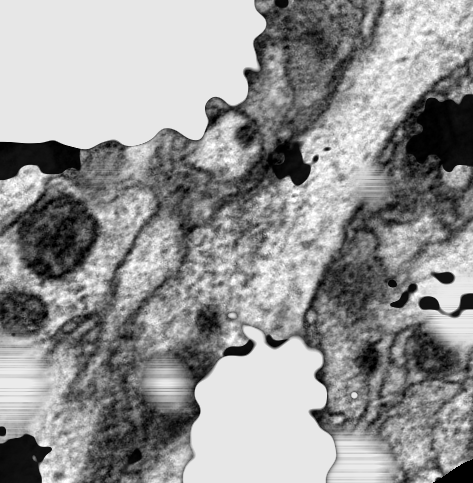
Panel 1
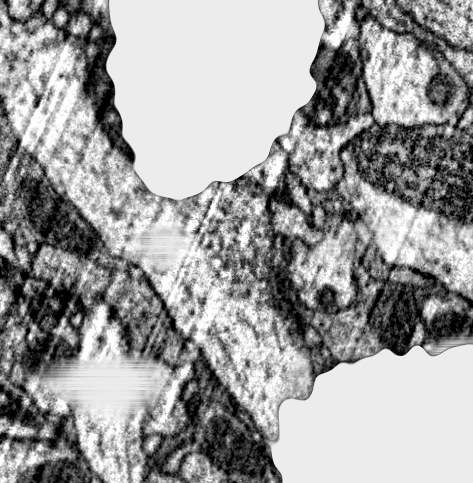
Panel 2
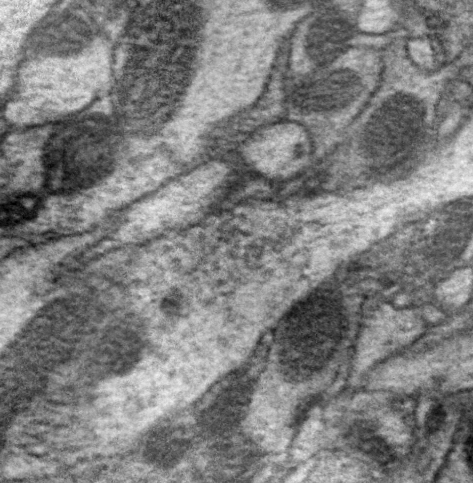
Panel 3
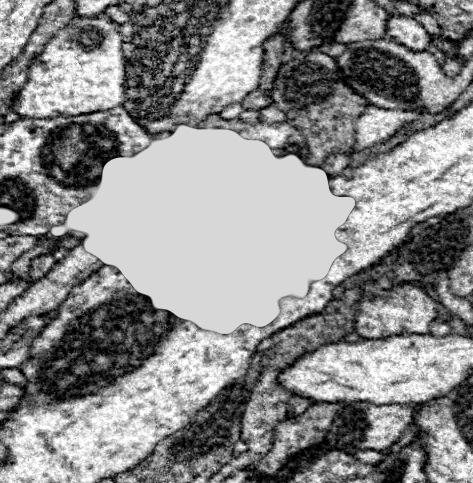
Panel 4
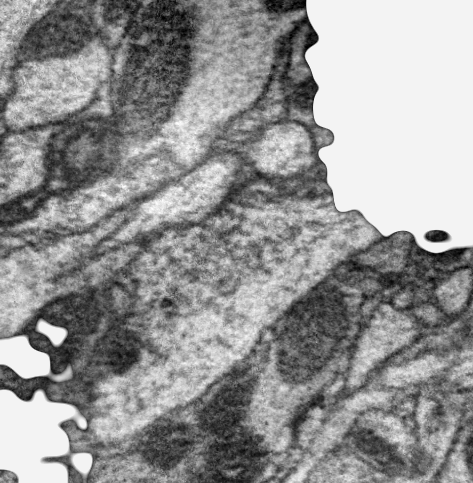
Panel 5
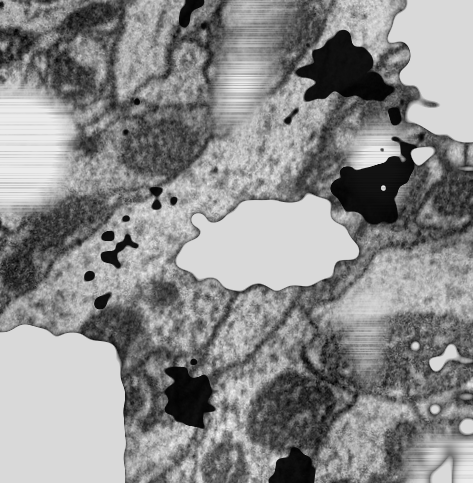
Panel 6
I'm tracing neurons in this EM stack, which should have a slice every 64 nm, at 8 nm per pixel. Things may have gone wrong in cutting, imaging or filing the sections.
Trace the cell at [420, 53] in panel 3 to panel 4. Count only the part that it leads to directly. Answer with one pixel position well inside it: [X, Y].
[408, 32]

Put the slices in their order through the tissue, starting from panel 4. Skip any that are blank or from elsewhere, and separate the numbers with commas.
4, 2, 1, 6, 3, 5

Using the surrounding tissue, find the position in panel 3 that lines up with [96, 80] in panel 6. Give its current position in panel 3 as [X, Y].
[367, 410]

